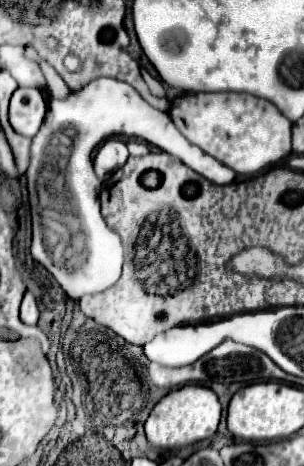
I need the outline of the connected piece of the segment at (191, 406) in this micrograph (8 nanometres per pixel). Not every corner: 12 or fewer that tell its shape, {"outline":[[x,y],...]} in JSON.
{"outline":[[184,385],[154,405],[146,437],[178,449],[212,437],[220,401]]}

